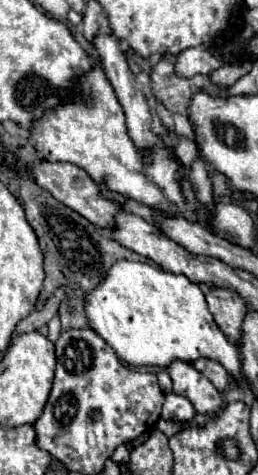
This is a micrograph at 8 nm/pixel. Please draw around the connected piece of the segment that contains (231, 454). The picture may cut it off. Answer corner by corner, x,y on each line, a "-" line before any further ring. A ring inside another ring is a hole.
220,439
216,443
216,449
224,459
240,459
240,455
242,455
240,449
238,449
236,439

